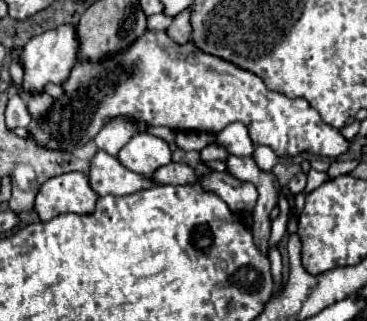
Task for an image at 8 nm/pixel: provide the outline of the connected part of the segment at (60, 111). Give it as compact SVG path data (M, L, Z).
M146 31L142 39L138 39L138 43L130 47L130 51L122 51L122 55L114 55L114 59L102 59L102 63L76 63L66 83L62 83L62 87L64 95L54 101L54 107L48 113L48 117L30 123L30 133L34 141L42 147L72 151L74 147L82 147L88 141L92 141L106 121L118 115L128 115L148 125L164 125L174 131L196 133L218 133L226 125L240 121L248 127L254 147L266 145L278 157L310 153L336 159L338 155L350 151L350 141L342 137L340 129L326 125L320 119L318 111L314 111L306 99L288 99L282 93L270 91L258 75L234 67L232 63L226 63L218 57L200 53L192 43L186 43L186 47L178 47L164 31Z

